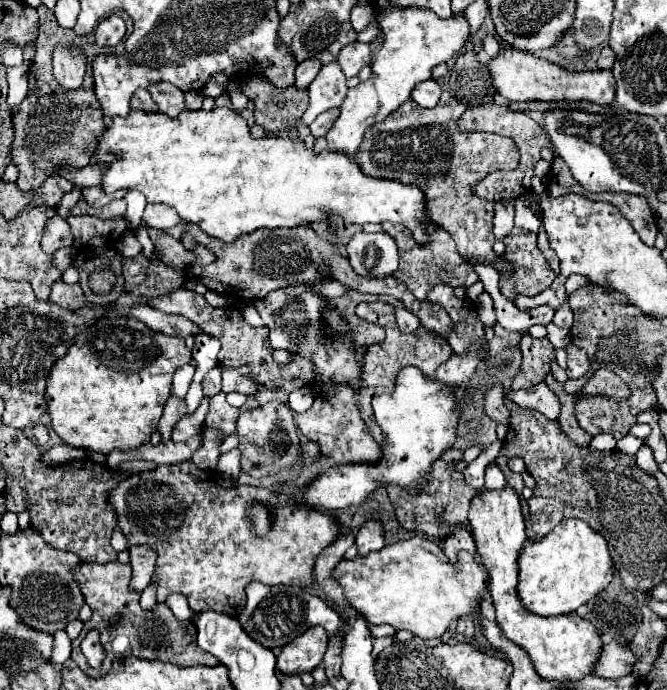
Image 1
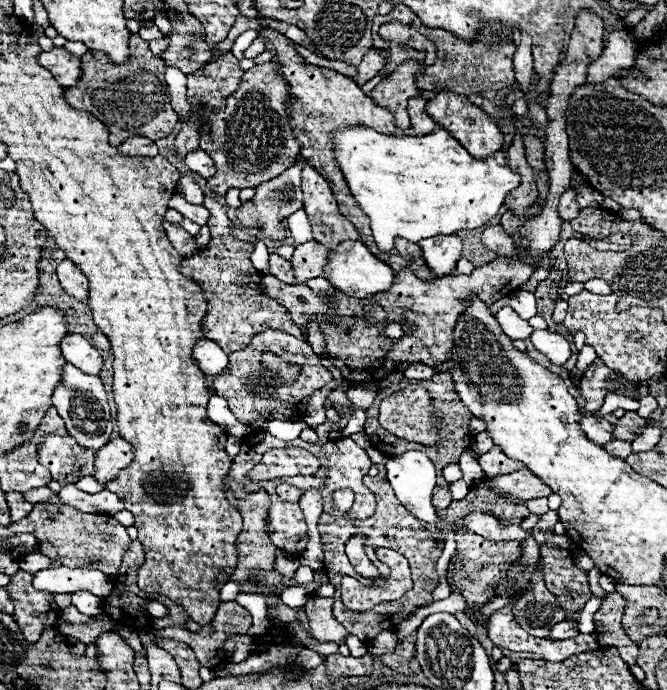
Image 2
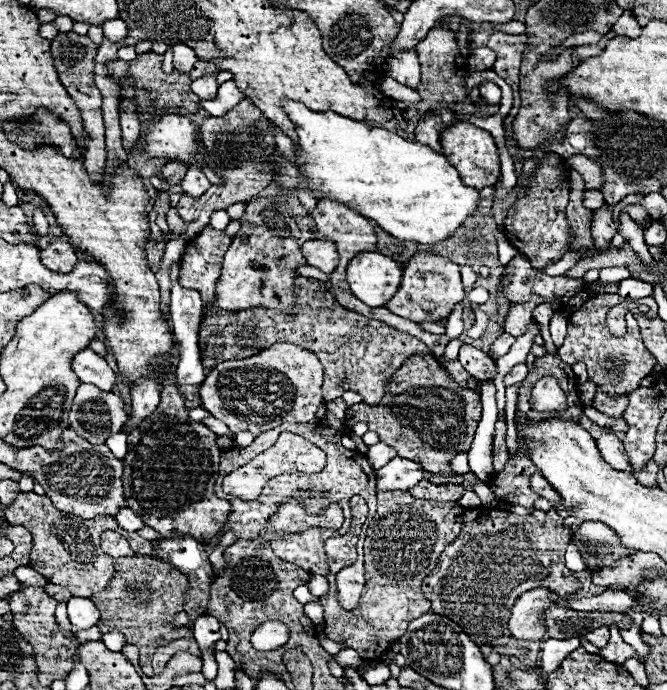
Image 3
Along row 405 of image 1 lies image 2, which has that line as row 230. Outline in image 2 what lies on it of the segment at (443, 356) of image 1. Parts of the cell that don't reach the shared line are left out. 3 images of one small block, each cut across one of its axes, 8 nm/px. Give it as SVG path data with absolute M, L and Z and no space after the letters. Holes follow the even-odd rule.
M264 30L260 32L260 36L266 38L266 48L268 50L274 50L274 62L280 62L280 72L284 74L286 82L290 82L290 88L294 90L294 96L298 98L298 106L294 106L294 110L290 110L290 124L294 126L294 132L298 134L298 140L300 140L300 156L304 156L306 162L310 162L332 186L332 192L334 192L334 198L340 206L340 212L356 226L356 230L360 232L360 240L382 260L386 262L388 266L392 266L396 272L402 270L402 268L408 268L412 270L420 280L424 282L434 282L436 280L436 274L430 272L430 268L426 266L426 260L422 256L422 250L418 244L412 244L412 242L406 242L404 238L396 238L396 250L394 252L382 252L378 250L374 238L372 238L372 232L370 232L370 220L368 216L360 210L360 206L356 204L344 176L342 176L342 170L338 166L338 160L334 158L334 146L332 146L332 136L334 136L334 130L340 130L340 128L346 128L346 126L368 126L368 128L374 128L376 132L380 134L388 134L392 136L394 130L396 130L396 122L394 122L394 116L376 106L372 102L370 96L362 94L360 86L350 78L350 76L342 76L334 70L328 70L328 68L320 68L320 66L312 66L312 64L306 64L298 52L294 50L292 42L282 36L280 32L276 30ZM406 256L412 258L412 262L406 260Z

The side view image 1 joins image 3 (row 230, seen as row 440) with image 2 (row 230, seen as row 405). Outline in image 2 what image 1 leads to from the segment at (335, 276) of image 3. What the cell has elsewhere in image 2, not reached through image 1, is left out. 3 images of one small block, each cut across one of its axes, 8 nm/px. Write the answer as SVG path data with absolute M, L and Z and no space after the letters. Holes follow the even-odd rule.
M306 164L302 172L302 190L304 190L304 210L310 218L314 240L326 248L334 248L346 238L358 238L358 232L352 222L348 222L334 202L330 184Z

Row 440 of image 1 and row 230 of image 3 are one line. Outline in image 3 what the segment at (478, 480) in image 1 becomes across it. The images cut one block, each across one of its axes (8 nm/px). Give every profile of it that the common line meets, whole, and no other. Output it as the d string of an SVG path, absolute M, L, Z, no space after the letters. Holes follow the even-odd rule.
M496 228L496 240L498 246L498 258L503 266L506 266L515 255L518 254L518 250L514 248L506 235L502 234L498 228Z

